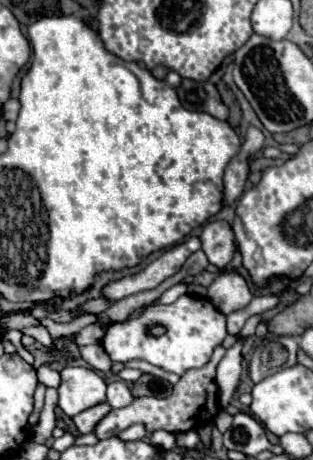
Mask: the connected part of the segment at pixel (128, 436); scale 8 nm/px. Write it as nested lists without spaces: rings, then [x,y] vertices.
[[[135,424],[118,434],[118,437],[123,441],[136,441],[145,437],[146,430],[144,425]]]

